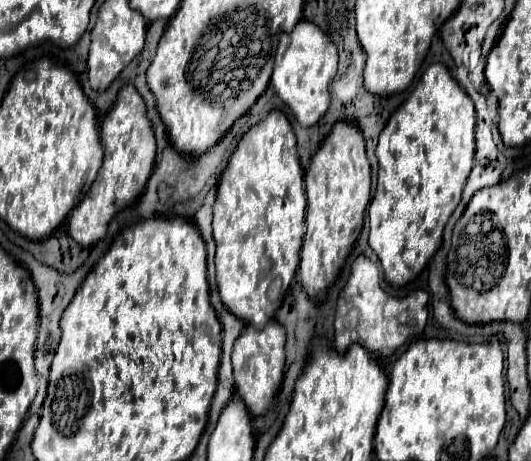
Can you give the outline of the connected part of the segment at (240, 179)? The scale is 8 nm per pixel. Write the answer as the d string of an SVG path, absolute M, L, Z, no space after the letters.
M271 111L241 137L217 185L213 205L213 239L217 243L215 279L219 295L223 305L231 309L231 313L243 317L243 321L253 325L255 329L263 329L263 325L275 317L297 273L299 251L305 235L307 205L303 175L305 171L299 163L295 133L281 111Z

